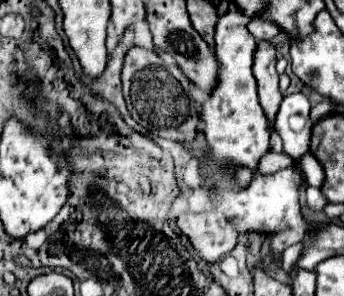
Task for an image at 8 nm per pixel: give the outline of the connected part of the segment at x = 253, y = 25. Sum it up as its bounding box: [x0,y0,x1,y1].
[248,19,280,41]

